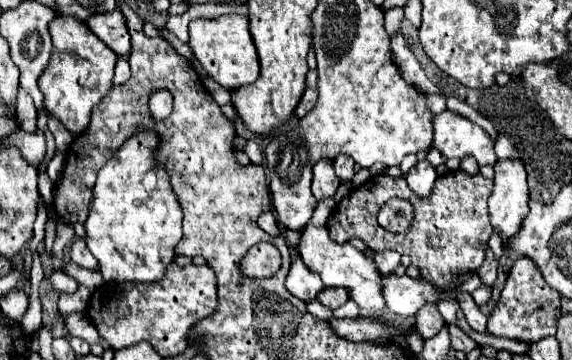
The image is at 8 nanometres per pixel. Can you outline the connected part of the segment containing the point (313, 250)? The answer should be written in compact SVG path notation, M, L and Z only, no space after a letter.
M325 198L319 202L311 222L301 232L301 242L299 242L297 252L303 258L303 262L307 264L307 268L321 276L325 286L345 288L349 292L349 298L353 302L357 302L357 306L361 310L375 314L375 316L383 316L383 312L387 310L387 306L383 304L383 278L387 278L387 274L379 272L377 264L371 258L367 258L361 250L353 248L351 244L337 244L329 238L325 224L327 224L327 218L331 216L333 208L335 208L333 198Z

